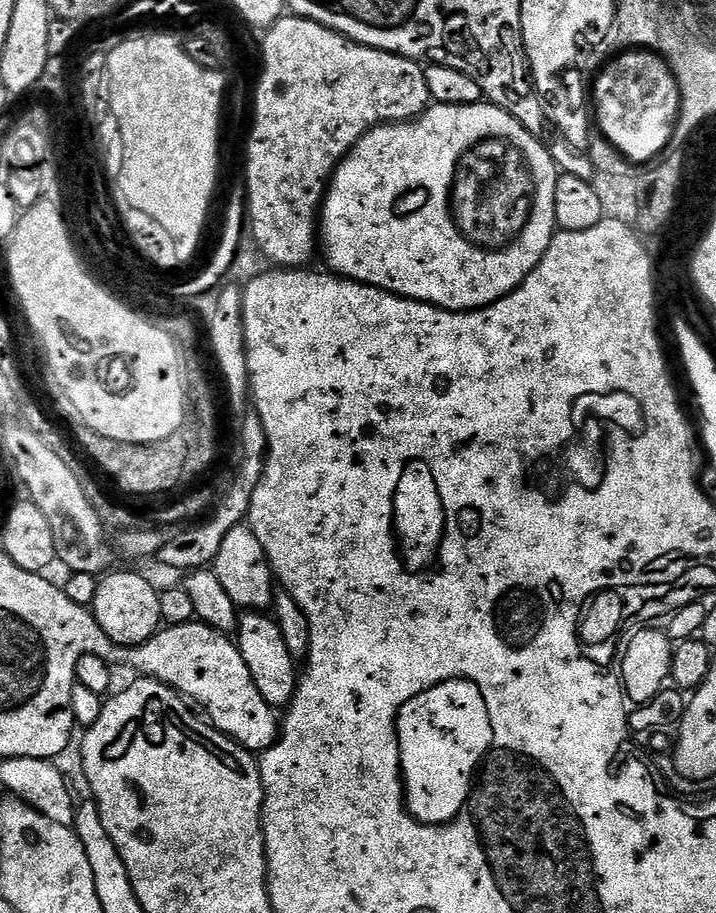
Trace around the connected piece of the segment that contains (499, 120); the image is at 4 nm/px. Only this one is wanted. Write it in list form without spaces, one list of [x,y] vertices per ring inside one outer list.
[[[481,102],[478,104],[463,104],[454,106],[453,104],[433,103],[426,111],[415,120],[401,122],[399,124],[380,124],[377,128],[371,128],[363,138],[349,150],[347,158],[336,168],[336,174],[332,178],[332,183],[328,186],[328,195],[325,196],[322,205],[322,219],[318,224],[318,232],[322,237],[322,260],[329,269],[337,276],[345,276],[348,280],[358,280],[363,284],[370,284],[375,288],[382,288],[387,292],[395,292],[398,296],[405,296],[408,300],[420,300],[423,304],[433,304],[436,308],[445,308],[448,312],[474,312],[478,308],[488,308],[494,302],[506,298],[517,288],[524,279],[531,274],[542,262],[550,242],[555,238],[558,225],[554,212],[554,194],[556,193],[556,182],[558,179],[558,169],[556,163],[552,161],[552,153],[546,147],[545,141],[541,137],[534,135],[522,122],[518,122],[504,108],[498,108],[491,102]]]

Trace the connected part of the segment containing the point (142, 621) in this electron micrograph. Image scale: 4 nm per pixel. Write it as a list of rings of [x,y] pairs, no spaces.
[[[109,571],[101,579],[105,580],[96,588],[96,597],[90,603],[90,611],[96,615],[96,621],[115,644],[144,644],[162,627],[160,592],[146,577],[139,576],[136,572],[116,571]]]

